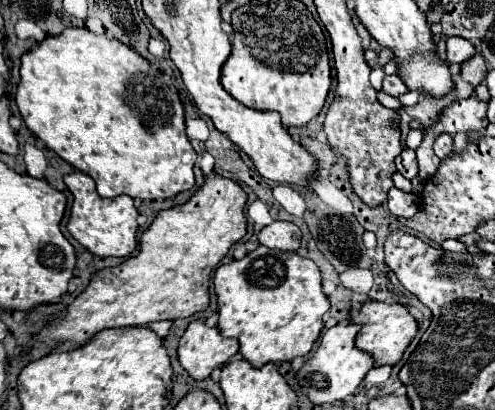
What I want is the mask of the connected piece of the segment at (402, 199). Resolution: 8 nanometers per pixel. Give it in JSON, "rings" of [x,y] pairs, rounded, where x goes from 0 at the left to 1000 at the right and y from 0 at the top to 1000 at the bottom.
{"rings":[[[790,459],[786,463],[786,493],[782,493],[786,512],[794,527],[818,527],[818,532],[830,532],[842,512],[842,483],[834,468],[814,468],[806,459]]]}

